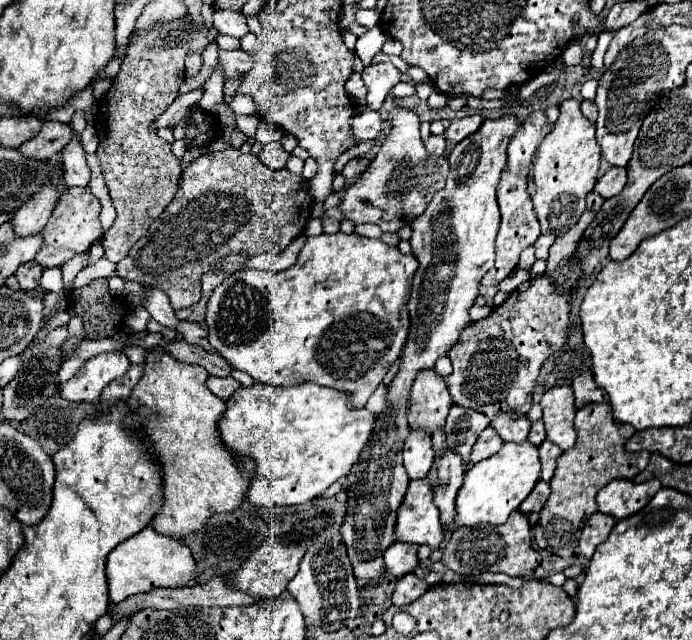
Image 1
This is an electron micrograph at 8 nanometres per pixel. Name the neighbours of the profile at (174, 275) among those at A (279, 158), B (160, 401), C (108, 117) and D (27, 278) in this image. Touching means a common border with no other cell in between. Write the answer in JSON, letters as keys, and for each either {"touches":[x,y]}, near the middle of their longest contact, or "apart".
{"A":{"touches":[269,167]},"B":"apart","C":{"touches":[154,219]},"D":"apart"}

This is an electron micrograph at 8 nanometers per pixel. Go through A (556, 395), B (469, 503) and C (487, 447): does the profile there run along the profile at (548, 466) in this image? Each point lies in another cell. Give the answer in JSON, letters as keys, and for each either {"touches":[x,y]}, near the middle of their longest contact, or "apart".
{"A":{"touches":[554,443]},"B":{"touches":[539,462]},"C":"apart"}

